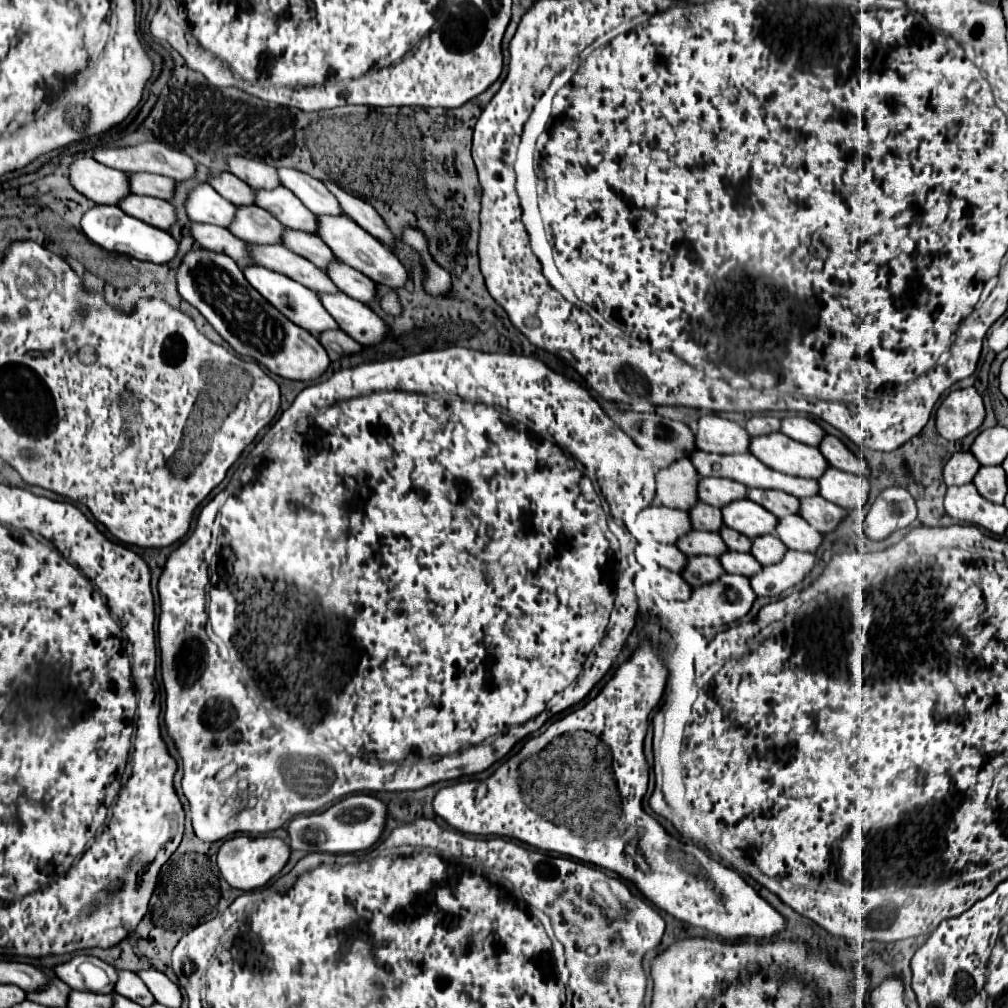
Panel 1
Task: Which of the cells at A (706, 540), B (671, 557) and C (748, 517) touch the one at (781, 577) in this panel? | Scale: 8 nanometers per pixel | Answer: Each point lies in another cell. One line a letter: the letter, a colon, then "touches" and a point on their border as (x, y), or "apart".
A: apart
B: apart
C: apart

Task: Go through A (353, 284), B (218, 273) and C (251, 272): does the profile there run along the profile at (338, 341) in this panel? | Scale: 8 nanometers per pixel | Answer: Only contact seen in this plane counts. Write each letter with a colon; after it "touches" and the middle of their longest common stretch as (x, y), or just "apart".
A: apart
B: touches (324, 348)
C: touches (326, 329)

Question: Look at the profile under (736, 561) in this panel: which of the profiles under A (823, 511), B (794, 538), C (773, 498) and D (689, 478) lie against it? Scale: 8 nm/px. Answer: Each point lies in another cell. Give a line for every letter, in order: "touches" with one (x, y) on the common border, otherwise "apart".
A: apart
B: apart
C: apart
D: apart

